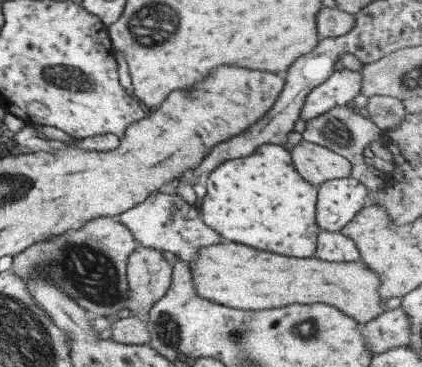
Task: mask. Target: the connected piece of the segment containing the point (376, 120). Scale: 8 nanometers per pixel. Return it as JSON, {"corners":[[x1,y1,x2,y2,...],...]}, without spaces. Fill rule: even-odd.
{"corners":[[383,95,370,96,367,99,365,109,367,110,369,119,382,132,398,126,398,122,406,114,401,100]]}

